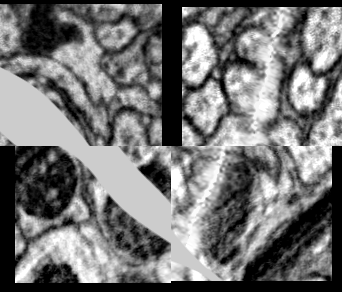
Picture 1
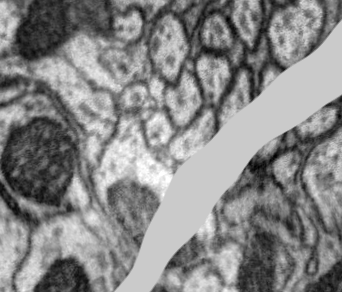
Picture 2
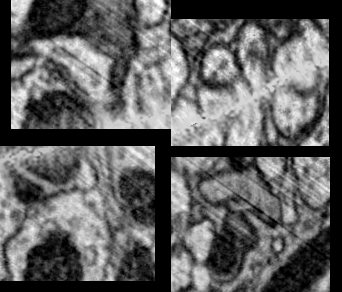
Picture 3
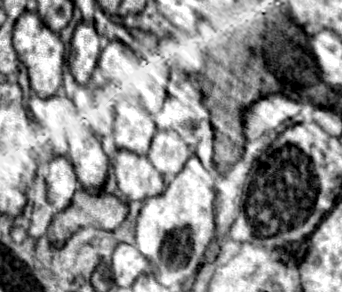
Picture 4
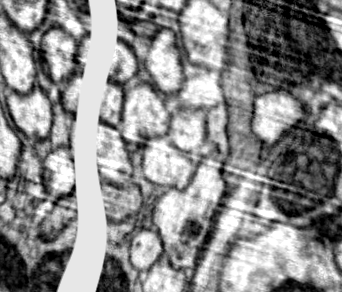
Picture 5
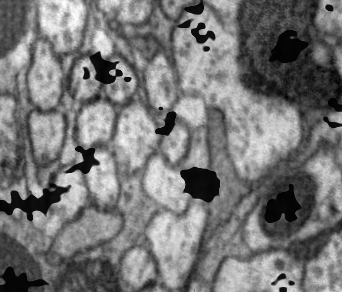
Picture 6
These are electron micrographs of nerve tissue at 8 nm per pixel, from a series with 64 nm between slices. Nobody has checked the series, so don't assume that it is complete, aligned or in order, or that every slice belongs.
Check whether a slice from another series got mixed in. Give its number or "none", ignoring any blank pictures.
none

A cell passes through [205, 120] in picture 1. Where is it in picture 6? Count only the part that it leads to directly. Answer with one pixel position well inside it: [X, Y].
[135, 132]

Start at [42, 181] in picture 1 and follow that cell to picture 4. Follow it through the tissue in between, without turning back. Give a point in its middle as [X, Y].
[291, 187]

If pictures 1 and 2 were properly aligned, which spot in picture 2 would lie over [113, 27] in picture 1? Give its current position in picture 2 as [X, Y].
[120, 19]

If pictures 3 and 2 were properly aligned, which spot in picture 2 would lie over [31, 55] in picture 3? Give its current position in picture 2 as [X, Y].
[15, 85]

